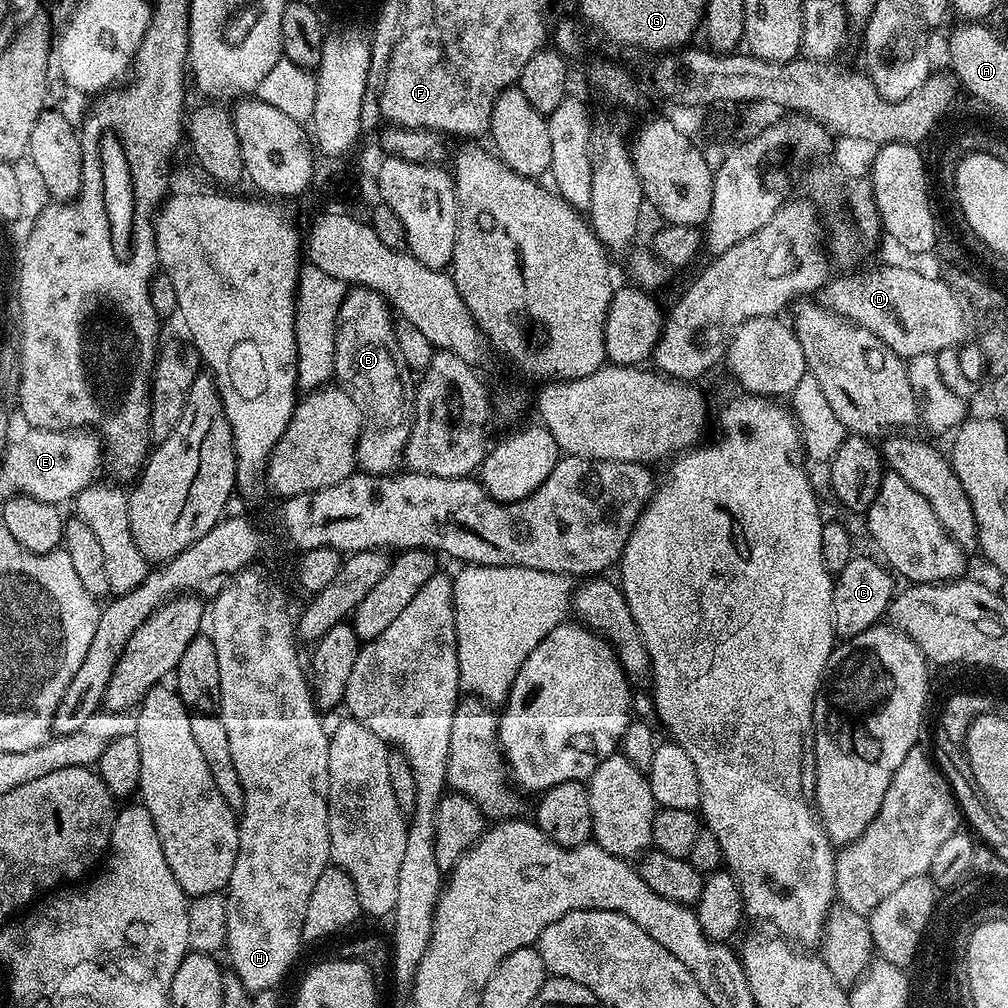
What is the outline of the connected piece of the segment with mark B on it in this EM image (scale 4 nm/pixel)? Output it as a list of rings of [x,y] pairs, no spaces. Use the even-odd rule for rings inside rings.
[[[359,286],[353,287],[347,293],[340,307],[340,325],[336,328],[336,375],[339,387],[343,388],[348,393],[350,398],[354,398],[354,402],[358,406],[362,417],[362,427],[360,429],[360,440],[356,443],[356,462],[361,472],[369,472],[371,476],[387,476],[397,471],[396,467],[401,467],[404,464],[404,448],[408,444],[408,439],[412,434],[412,423],[416,418],[416,389],[417,385],[412,384],[414,373],[411,366],[406,362],[406,358],[402,358],[402,349],[398,346],[398,338],[396,337],[396,320],[394,319],[393,309],[390,307],[387,300],[380,293],[362,288]]]

